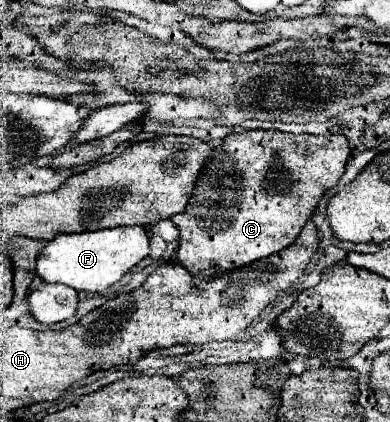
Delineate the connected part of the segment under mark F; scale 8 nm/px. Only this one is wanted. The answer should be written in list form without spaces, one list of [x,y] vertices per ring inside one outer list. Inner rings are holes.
[[[118,226],[112,230],[96,230],[82,234],[62,234],[48,242],[38,256],[36,272],[44,282],[66,284],[84,292],[104,292],[116,284],[134,264],[150,254],[150,242],[144,226]]]

